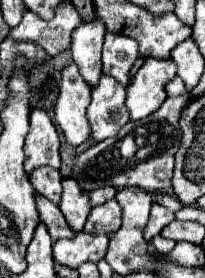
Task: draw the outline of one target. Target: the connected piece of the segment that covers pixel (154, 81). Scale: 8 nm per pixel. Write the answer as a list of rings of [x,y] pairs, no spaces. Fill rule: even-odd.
[[[145,58],[145,64],[137,70],[131,84],[127,86],[127,110],[131,120],[141,120],[155,112],[167,98],[165,86],[175,78],[173,60]]]

